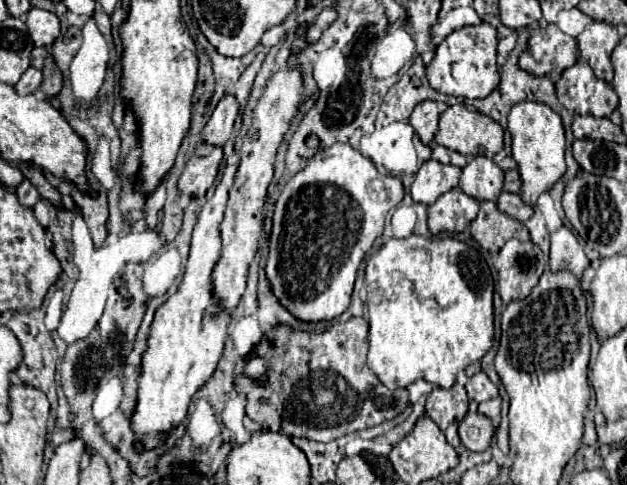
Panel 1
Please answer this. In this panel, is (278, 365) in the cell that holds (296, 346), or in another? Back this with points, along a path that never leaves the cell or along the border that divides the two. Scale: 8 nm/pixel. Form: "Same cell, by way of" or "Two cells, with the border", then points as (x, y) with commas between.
Same cell, by way of (287, 359)

